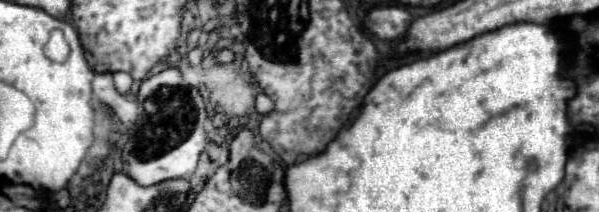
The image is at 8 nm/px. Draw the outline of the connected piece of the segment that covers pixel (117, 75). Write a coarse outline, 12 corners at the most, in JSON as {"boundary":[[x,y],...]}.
{"boundary":[[114,72],[114,88],[126,94],[132,86],[132,76]]}

